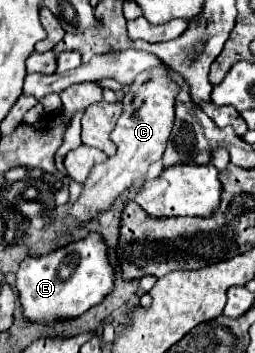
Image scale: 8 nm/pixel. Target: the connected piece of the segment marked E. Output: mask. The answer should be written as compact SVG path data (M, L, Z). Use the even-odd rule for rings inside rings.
M89 233L85 241L69 243L45 257L27 257L17 269L17 297L21 315L27 323L51 325L55 319L75 319L89 307L103 301L113 291L113 267L105 257L105 245L99 233Z

